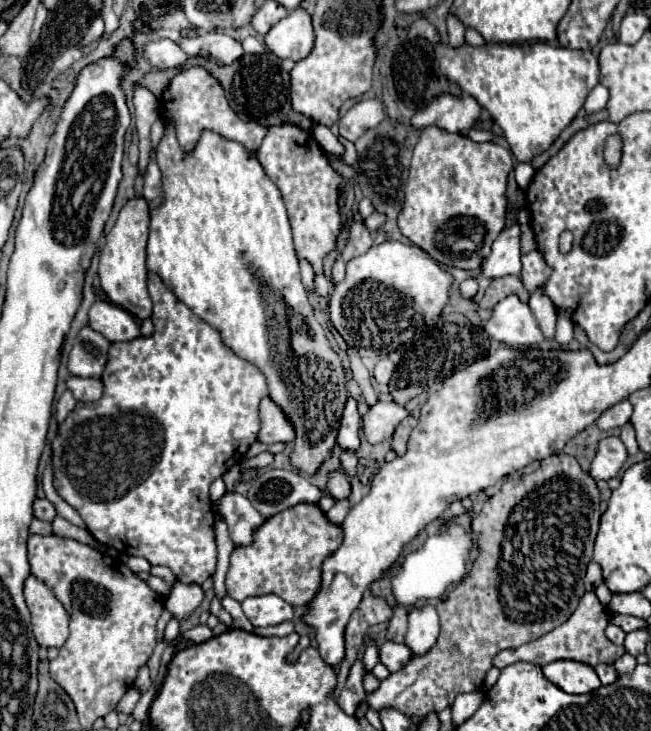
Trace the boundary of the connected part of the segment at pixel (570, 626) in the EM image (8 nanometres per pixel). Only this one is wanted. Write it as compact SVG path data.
M586 592L580 598L580 604L578 604L576 612L572 612L572 616L564 624L560 624L560 628L554 628L552 632L548 632L548 636L542 636L534 642L522 644L520 648L502 650L500 654L494 656L492 664L500 670L504 666L514 664L514 662L530 662L530 664L538 664L538 666L546 666L546 664L556 662L556 660L578 660L578 662L584 662L588 666L596 666L600 662L614 664L622 656L622 646L612 644L604 636L606 626L608 626L608 608L604 608L598 602L594 592Z

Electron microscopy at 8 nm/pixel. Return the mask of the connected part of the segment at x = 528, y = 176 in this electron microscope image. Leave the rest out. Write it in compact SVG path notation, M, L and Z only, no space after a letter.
M518 162L516 168L514 168L514 172L516 172L516 182L518 182L520 190L526 192L528 190L528 184L532 182L532 176L536 174L536 170L532 168L530 162Z

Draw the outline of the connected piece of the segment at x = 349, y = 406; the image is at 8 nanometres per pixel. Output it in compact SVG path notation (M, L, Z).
M348 398L342 414L342 422L338 428L338 444L340 448L356 450L360 444L360 414L354 398Z

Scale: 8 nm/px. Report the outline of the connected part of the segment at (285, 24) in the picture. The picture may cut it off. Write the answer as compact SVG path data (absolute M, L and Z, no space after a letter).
M304 8L292 10L264 36L266 46L278 58L292 58L294 62L306 58L314 46L314 32L310 14Z

